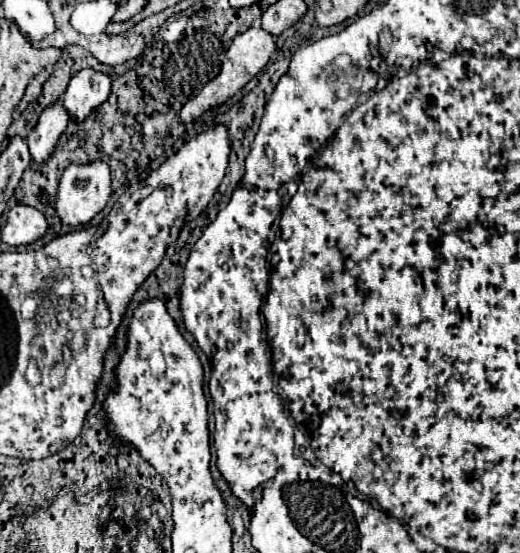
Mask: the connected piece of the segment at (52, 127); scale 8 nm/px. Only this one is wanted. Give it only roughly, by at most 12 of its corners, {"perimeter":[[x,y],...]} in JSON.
{"perimeter":[[60,101],[42,111],[26,137],[36,163],[50,157],[70,123]]}

